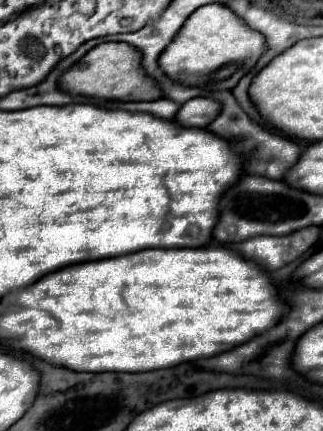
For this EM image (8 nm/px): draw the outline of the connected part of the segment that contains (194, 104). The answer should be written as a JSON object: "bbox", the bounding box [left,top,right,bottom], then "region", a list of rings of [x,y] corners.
{"bbox":[174,98,220,128],"region":[[[192,98],[180,106],[174,122],[184,128],[206,128],[220,114],[220,104],[210,98]]]}

